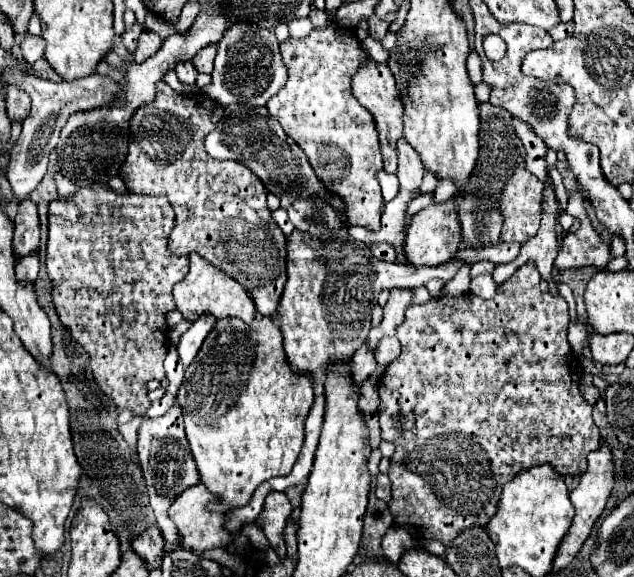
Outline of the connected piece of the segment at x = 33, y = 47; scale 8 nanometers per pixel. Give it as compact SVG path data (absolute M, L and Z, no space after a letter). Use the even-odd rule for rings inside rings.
M25 36L21 42L21 54L29 64L35 64L45 54L45 40L41 36Z

